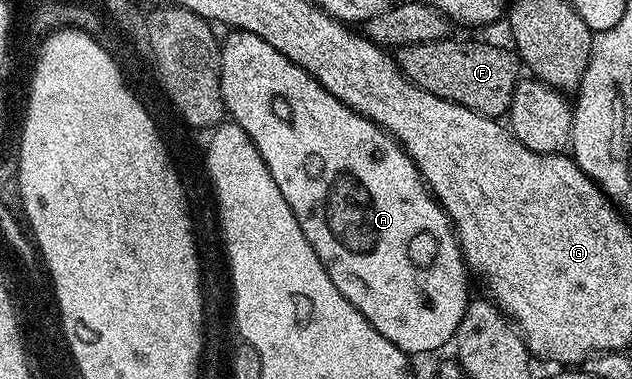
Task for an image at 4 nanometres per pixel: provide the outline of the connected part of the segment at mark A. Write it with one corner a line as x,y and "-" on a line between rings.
233,31
230,34
226,41
224,38
220,46
221,98
225,100
226,114
235,124
243,127
243,131
247,131
247,135
255,143
263,163
267,163
267,171
271,171
271,179
275,179
275,187
283,191
287,207
291,207
303,235
307,235
307,243
311,243
315,255
319,255
319,263
323,263
331,283
339,287
342,295
361,312
367,323
371,323
371,327
375,327
375,331
379,331
379,335
383,335
383,339
391,339
391,343
395,343
395,347
399,347
405,354
433,353
436,349
443,348
448,341
450,344
456,338
457,328
471,300
469,294
471,274
466,266
465,256
461,253
457,234
453,232
453,222
449,220
445,208
438,203
429,186
425,184
425,178
417,170
417,164
409,158
400,141
396,141
391,134
386,133
371,119
347,107
347,103
335,99
335,95
331,95
331,91
323,87
323,83
316,81
303,67
291,63
287,55
275,51
271,43
259,39
259,35
255,33

